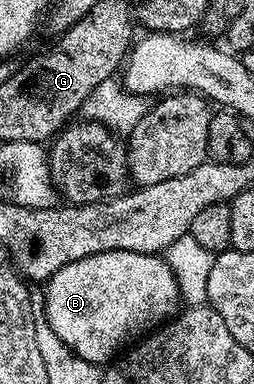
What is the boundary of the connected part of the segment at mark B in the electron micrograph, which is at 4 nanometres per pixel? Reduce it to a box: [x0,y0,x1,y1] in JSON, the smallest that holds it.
[45,251,181,367]

